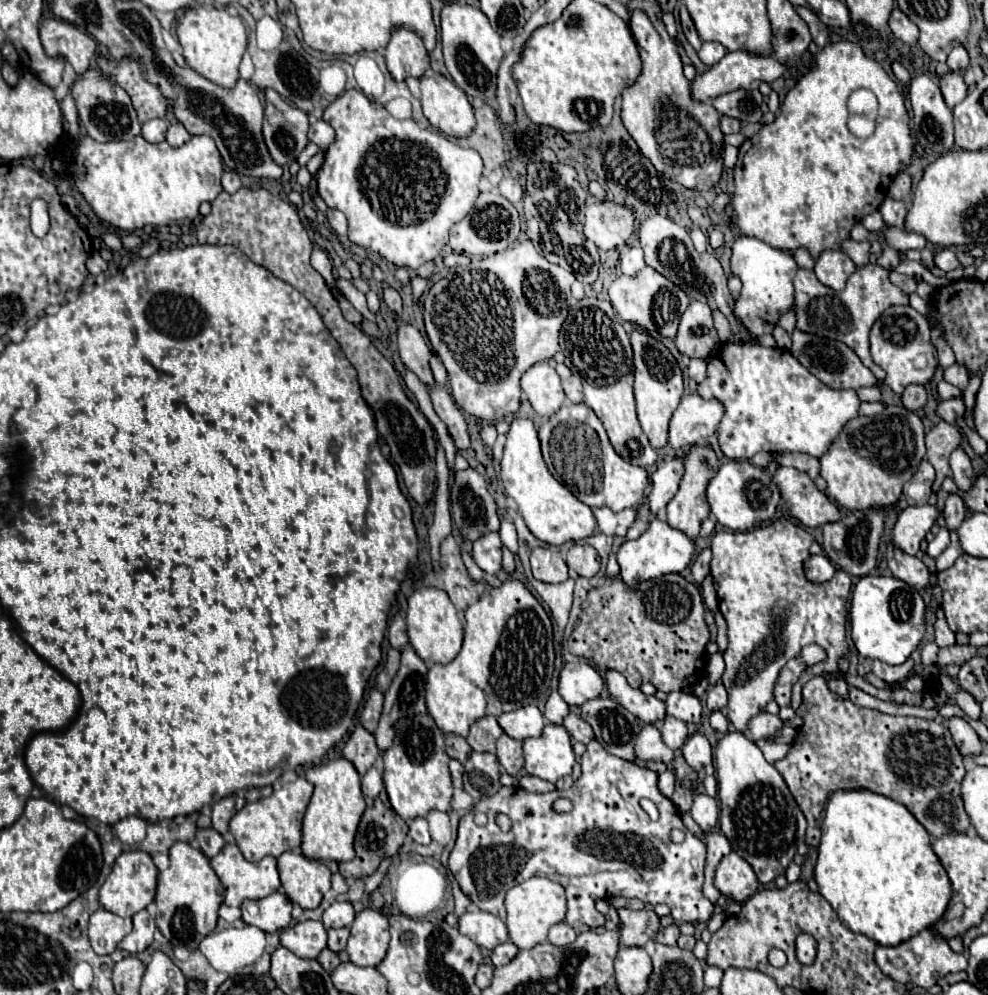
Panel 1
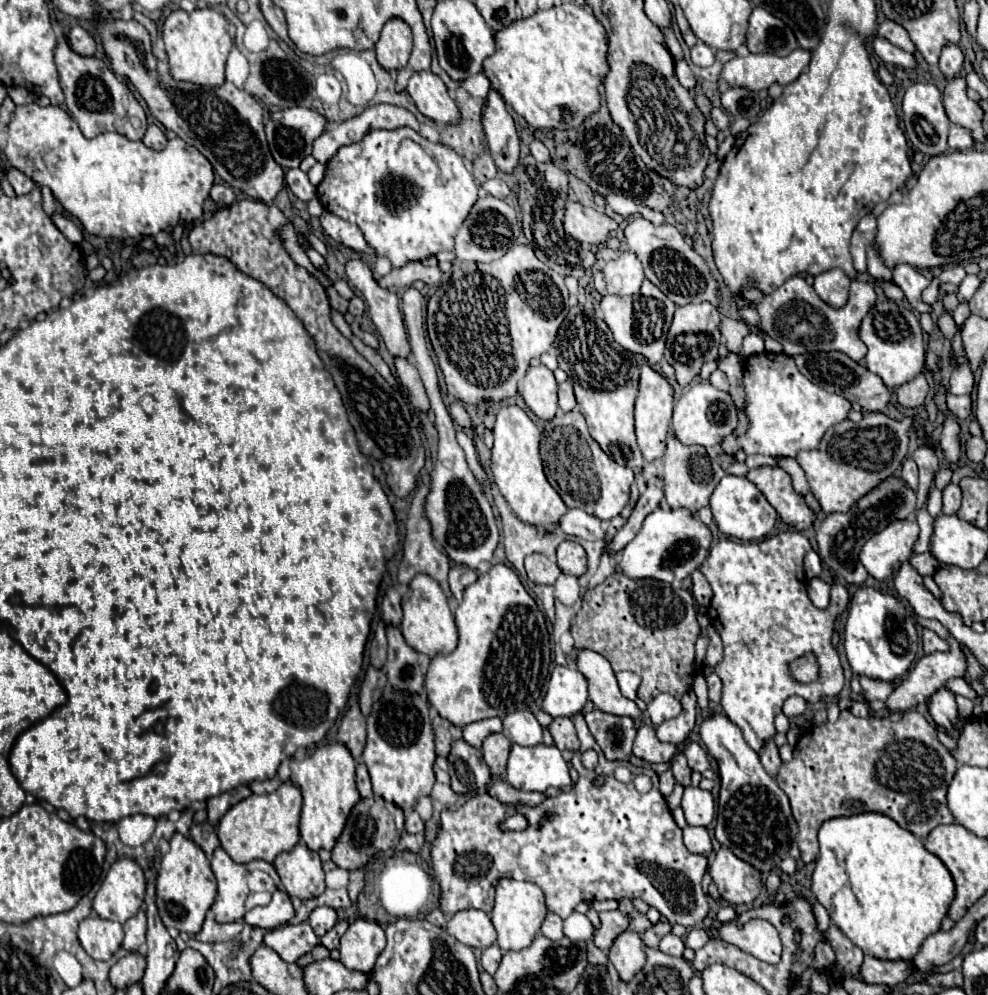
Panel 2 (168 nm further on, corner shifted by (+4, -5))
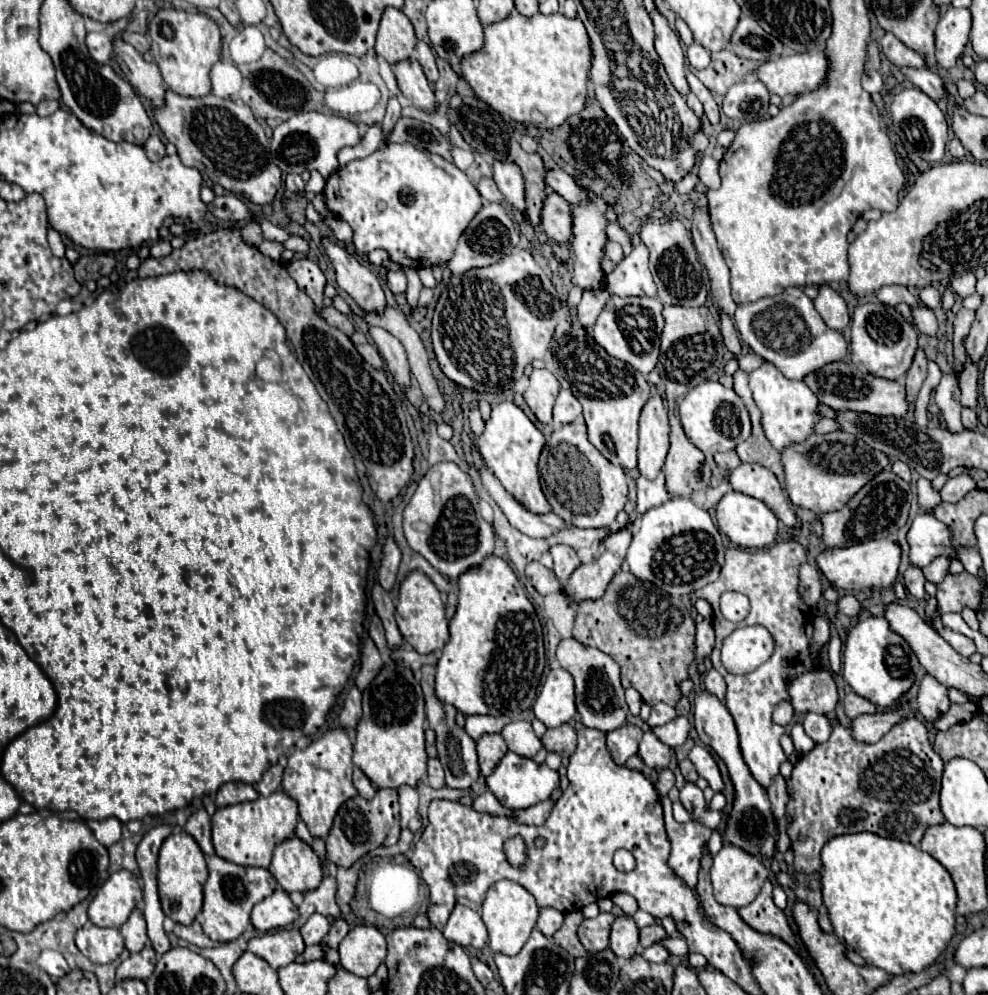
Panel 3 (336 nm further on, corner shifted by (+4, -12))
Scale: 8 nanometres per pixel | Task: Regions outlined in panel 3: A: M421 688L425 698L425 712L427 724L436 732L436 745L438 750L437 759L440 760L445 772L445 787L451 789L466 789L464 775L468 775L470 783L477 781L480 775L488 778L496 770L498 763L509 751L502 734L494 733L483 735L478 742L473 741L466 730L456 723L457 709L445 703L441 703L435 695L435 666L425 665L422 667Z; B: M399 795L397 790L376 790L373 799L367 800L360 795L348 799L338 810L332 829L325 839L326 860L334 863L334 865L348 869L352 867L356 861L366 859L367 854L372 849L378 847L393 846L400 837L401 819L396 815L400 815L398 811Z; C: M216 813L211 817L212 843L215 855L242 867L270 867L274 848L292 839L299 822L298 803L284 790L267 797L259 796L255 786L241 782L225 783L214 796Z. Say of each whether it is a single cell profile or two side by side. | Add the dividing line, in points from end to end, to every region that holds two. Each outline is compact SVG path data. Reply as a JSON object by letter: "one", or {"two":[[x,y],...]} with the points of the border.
{"A":{"two":[[476,742],[475,751],[481,774]]},"B":"one","C":{"two":[[259,796],[252,800],[217,808]]}}

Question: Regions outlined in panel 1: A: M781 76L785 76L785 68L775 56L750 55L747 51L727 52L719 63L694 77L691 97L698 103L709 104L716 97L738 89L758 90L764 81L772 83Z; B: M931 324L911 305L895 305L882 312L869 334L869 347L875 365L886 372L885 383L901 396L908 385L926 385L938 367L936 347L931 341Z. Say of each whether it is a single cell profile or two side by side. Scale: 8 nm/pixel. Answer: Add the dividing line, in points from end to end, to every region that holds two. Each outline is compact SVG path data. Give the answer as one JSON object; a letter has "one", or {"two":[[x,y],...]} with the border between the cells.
{"A":"one","B":"one"}

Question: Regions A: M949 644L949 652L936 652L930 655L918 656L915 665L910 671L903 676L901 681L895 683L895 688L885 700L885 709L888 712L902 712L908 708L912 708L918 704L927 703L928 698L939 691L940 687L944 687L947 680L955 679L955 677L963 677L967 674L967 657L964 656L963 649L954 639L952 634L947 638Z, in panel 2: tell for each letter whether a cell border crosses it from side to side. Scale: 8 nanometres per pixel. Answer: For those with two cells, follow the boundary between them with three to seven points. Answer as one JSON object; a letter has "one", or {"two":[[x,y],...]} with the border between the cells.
{"A":"one"}

